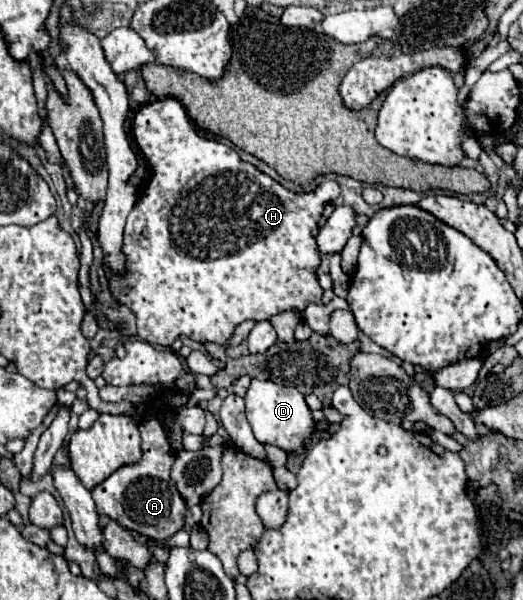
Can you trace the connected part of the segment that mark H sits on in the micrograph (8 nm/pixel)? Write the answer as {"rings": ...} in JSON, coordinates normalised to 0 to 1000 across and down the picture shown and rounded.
{"rings":[[[327,162],[293,168],[293,172],[277,172],[262,185],[262,192],[254,195],[254,228],[258,228],[266,248],[273,252],[273,258],[281,262],[281,268],[293,282],[293,292],[289,292],[285,305],[277,308],[277,315],[266,322],[258,345],[250,348],[250,355],[243,362],[239,385],[235,385],[231,422],[239,425],[239,455],[228,458],[228,455],[216,455],[201,445],[201,458],[205,458],[208,485],[212,485],[216,498],[231,508],[243,508],[262,525],[262,558],[270,565],[277,565],[281,572],[296,572],[296,575],[327,575],[342,558],[358,558],[361,565],[380,568],[380,572],[415,572],[415,575],[430,578],[438,562],[446,558],[449,545],[472,532],[507,535],[518,525],[560,515],[560,512],[572,515],[572,522],[579,525],[587,505],[595,505],[595,502],[614,505],[618,482],[614,482],[606,458],[602,458],[602,448],[610,445],[614,425],[610,425],[606,408],[602,408],[602,392],[610,385],[606,372],[610,372],[610,362],[618,355],[621,338],[648,328],[648,308],[641,302],[614,305],[598,322],[576,322],[576,325],[556,322],[553,315],[545,315],[537,305],[530,305],[514,292],[499,288],[480,272],[461,268],[461,262],[442,245],[434,245],[411,232],[380,228],[354,178],[338,165],[327,165]]]}

